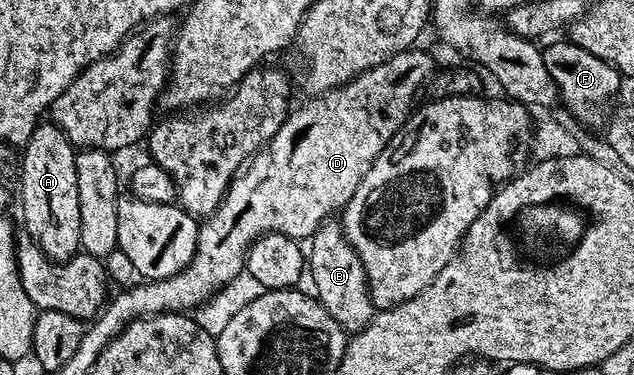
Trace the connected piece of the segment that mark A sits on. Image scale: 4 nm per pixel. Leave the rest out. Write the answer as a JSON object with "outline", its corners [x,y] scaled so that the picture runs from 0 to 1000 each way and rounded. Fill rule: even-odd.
{"outline":[[[80,323],[58,325],[47,376],[35,397],[38,427],[32,435],[32,563],[38,571],[41,624],[58,648],[88,701],[115,691],[126,669],[126,613],[123,611],[123,451],[120,448],[121,395]]]}

